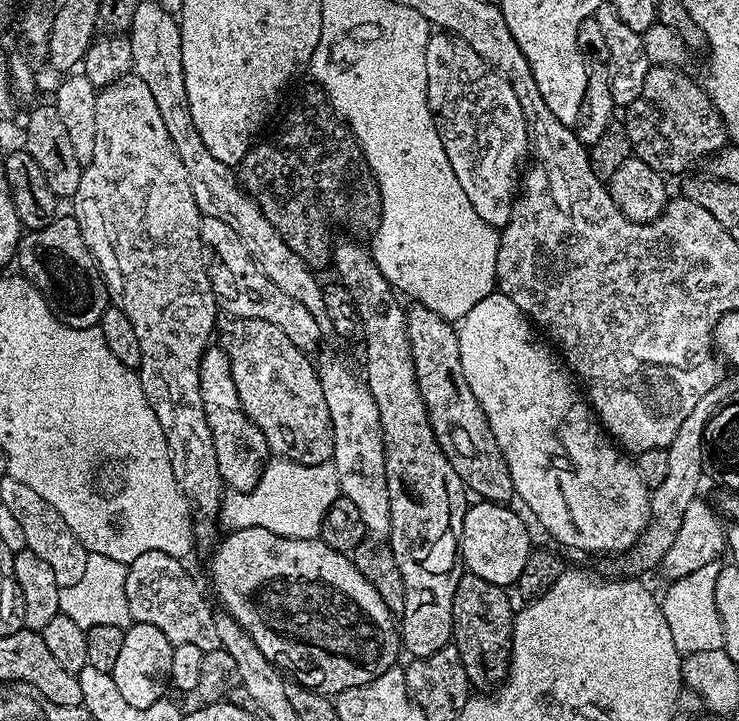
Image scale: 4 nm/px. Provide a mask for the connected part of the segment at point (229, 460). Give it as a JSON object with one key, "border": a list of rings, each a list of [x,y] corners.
{"border":[[[210,346],[200,360],[200,393],[206,410],[206,422],[210,422],[210,434],[214,438],[214,454],[218,454],[218,470],[225,485],[234,492],[250,492],[264,473],[270,459],[270,449],[262,430],[244,413],[238,390],[234,390],[234,378],[230,370],[228,350],[223,346]]]}

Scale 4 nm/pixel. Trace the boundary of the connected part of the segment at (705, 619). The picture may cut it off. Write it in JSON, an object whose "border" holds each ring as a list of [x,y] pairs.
{"border":[[[719,563],[702,566],[702,570],[694,570],[694,574],[686,574],[680,580],[671,581],[664,597],[659,597],[660,615],[668,627],[668,636],[674,638],[677,653],[723,648],[722,622],[718,618],[718,606],[714,602],[714,582],[720,569]]]}

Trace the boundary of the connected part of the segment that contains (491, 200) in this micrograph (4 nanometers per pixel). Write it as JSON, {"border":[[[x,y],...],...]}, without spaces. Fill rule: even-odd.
{"border":[[[440,30],[429,35],[426,42],[426,90],[428,110],[436,121],[436,135],[444,147],[453,179],[462,186],[466,198],[470,198],[470,206],[478,210],[478,218],[494,229],[505,228],[510,222],[512,203],[518,195],[522,169],[530,156],[530,125],[522,114],[522,106],[510,82],[500,73],[493,72],[492,67],[474,54],[472,47],[460,36]]]}

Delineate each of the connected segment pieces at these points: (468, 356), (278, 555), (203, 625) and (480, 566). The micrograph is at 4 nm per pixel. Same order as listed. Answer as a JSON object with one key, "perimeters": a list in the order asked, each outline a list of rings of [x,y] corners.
{"perimeters":[[[[498,290],[485,294],[469,308],[472,309],[465,314],[464,321],[458,324],[458,350],[462,354],[462,374],[466,374],[466,382],[470,382],[470,390],[474,390],[474,398],[478,398],[486,418],[490,422],[490,430],[506,458],[506,466],[510,470],[510,478],[512,479],[513,493],[518,497],[518,500],[520,496],[521,502],[536,515],[537,522],[558,543],[565,544],[568,548],[577,548],[580,552],[627,553],[628,549],[635,546],[638,537],[644,533],[650,519],[650,490],[642,482],[635,463],[613,443],[608,433],[604,431],[603,424],[596,419],[596,413],[592,411],[592,406],[588,403],[585,393],[578,387],[577,381],[570,375],[569,369],[557,359],[553,349],[547,343],[540,344],[539,338],[536,337],[538,335],[537,329],[521,308],[514,306],[514,302]]],[[[237,528],[229,531],[227,535],[228,537],[217,546],[216,553],[212,556],[212,584],[216,587],[221,602],[224,603],[223,611],[234,617],[238,626],[242,626],[242,630],[246,630],[250,634],[250,638],[254,638],[254,646],[258,646],[258,650],[262,650],[262,654],[266,654],[266,658],[271,664],[294,678],[295,683],[321,694],[335,694],[342,690],[350,690],[354,686],[362,686],[366,682],[378,678],[378,674],[386,674],[386,670],[397,667],[399,660],[396,659],[402,656],[397,621],[394,619],[392,611],[386,606],[386,602],[382,602],[382,598],[378,598],[378,590],[374,590],[374,586],[370,586],[370,582],[366,582],[366,578],[362,578],[358,566],[354,566],[351,555],[326,546],[319,538],[314,540],[286,538],[261,528]]],[[[146,550],[128,565],[126,574],[126,602],[133,621],[149,623],[166,634],[173,646],[198,646],[204,653],[220,647],[216,616],[204,596],[192,585],[192,576],[184,569],[185,561],[179,556],[162,554],[162,550]]],[[[477,499],[469,503],[460,535],[460,559],[463,567],[502,589],[507,589],[508,584],[512,586],[517,583],[519,575],[525,569],[526,560],[534,549],[532,536],[528,533],[523,518],[508,507],[512,506],[507,503],[495,504],[492,500]]]]}

